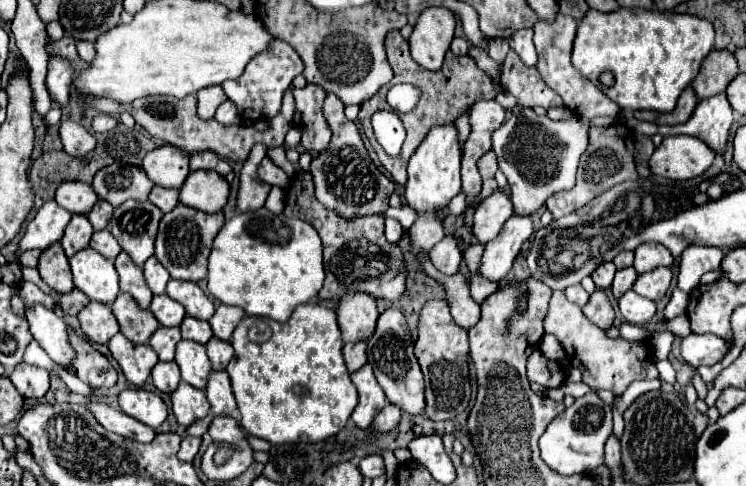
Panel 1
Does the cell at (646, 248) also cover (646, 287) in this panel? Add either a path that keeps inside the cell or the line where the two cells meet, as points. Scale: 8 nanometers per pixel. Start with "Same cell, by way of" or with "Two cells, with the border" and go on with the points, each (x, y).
Two cells, with the border (638, 275), (648, 273), (649, 271), (656, 269), (657, 267), (665, 266), (671, 268)

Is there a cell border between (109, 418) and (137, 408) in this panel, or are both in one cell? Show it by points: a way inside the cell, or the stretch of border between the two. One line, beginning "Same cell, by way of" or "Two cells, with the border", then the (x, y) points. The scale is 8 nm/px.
Two cells, with the border (119, 409), (133, 417), (133, 419), (137, 419), (137, 421), (141, 421), (146, 426), (156, 429)

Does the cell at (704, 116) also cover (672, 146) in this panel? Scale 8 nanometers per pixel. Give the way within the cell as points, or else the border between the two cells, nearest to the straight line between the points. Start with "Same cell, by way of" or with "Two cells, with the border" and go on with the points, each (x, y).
Two cells, with the border (664, 138), (681, 135), (691, 136), (706, 143), (706, 146), (709, 146), (710, 150), (713, 150), (714, 154), (718, 156)

